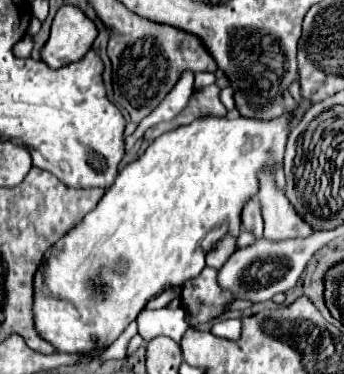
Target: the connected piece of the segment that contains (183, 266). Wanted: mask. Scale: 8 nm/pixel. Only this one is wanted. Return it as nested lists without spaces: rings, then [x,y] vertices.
[[[303,101],[303,105],[297,109],[295,117],[289,117],[285,113],[283,117],[273,119],[273,121],[257,121],[257,119],[245,119],[245,117],[237,117],[237,119],[203,117],[203,119],[193,121],[187,127],[169,131],[169,133],[161,135],[157,141],[153,141],[147,147],[147,151],[135,163],[129,163],[117,175],[115,183],[111,185],[111,189],[105,191],[105,195],[99,201],[99,205],[91,213],[87,213],[85,219],[77,227],[73,227],[73,231],[65,233],[65,237],[61,237],[57,243],[53,243],[51,249],[47,251],[45,263],[43,263],[45,297],[35,297],[35,301],[33,301],[33,323],[37,327],[37,333],[47,343],[51,343],[57,351],[63,351],[63,353],[85,353],[85,351],[91,351],[95,345],[109,347],[123,333],[123,329],[131,321],[137,319],[139,311],[147,305],[149,299],[153,299],[155,295],[159,295],[163,289],[167,289],[171,285],[183,285],[187,279],[193,279],[195,275],[199,275],[201,269],[205,267],[205,255],[215,245],[215,241],[219,241],[227,233],[239,235],[239,231],[241,231],[241,209],[243,209],[247,199],[257,195],[257,173],[263,171],[263,169],[275,173],[275,165],[283,161],[283,151],[285,151],[285,141],[287,141],[289,131],[303,117],[303,107],[309,107],[309,103]]]

